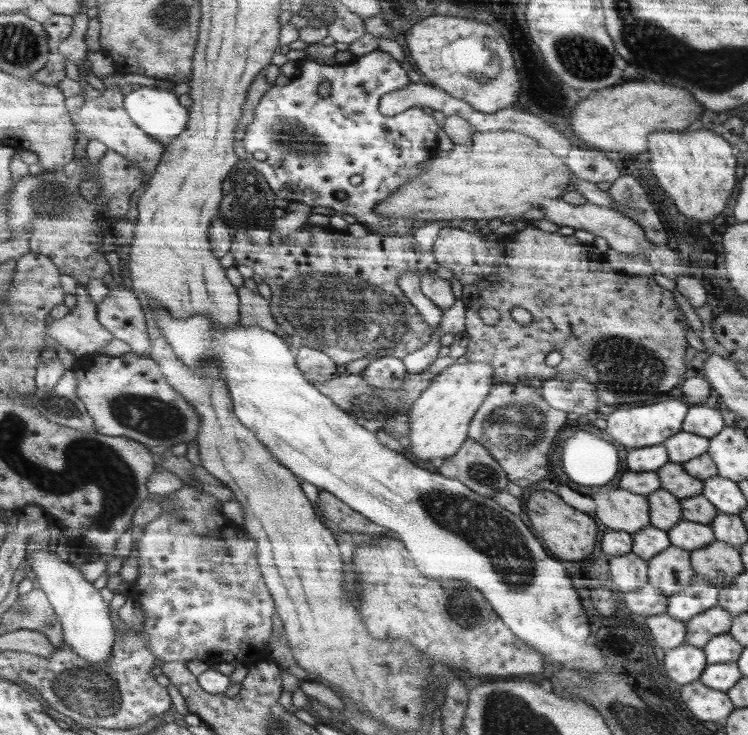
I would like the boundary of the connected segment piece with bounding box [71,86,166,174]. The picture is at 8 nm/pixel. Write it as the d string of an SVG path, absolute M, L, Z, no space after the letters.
M114 86L106 87L100 97L88 99L85 104L73 112L71 116L79 132L86 135L88 140L98 140L104 143L108 150L118 152L132 160L145 174L153 173L158 167L166 148L154 141L142 128L128 117L123 105L124 96L120 89Z

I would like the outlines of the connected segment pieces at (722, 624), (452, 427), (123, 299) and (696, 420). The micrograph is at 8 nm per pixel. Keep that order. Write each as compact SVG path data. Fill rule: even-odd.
M717 604L685 622L686 642L702 649L714 636L729 633L732 620L730 612Z
M467 362L451 365L435 376L428 388L411 404L411 434L408 448L416 458L432 461L455 455L470 436L471 420L487 400L494 386L495 369L486 362Z
M114 278L108 280L105 284L110 289L110 294L97 304L98 321L113 334L114 338L127 342L132 348L132 352L148 357L152 343L150 343L148 333L146 333L148 325L145 323L144 310L140 306L135 292L128 286L124 286L124 284L118 284Z
M706 403L692 405L683 422L683 430L708 437L710 440L725 427L719 409L709 407Z

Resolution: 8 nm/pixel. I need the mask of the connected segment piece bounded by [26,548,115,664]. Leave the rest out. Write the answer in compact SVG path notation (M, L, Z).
M46 549L28 554L28 564L34 570L37 586L44 590L60 616L65 631L65 643L91 664L106 663L114 652L114 626L110 622L110 610L96 590L84 577L81 570L70 562L61 560L56 552Z

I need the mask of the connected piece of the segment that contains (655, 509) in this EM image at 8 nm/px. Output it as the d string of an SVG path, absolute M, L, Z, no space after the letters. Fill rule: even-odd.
M656 490L648 496L652 500L652 516L650 526L660 530L670 530L674 524L683 518L683 508L680 498L666 490Z

